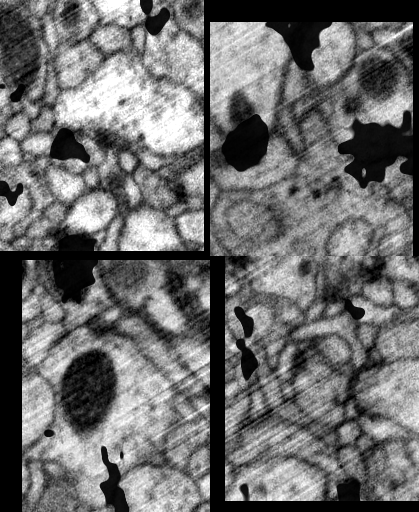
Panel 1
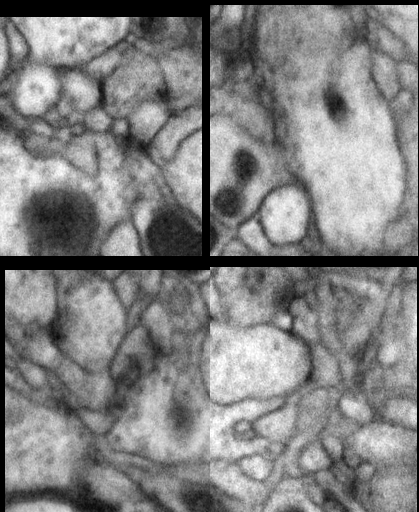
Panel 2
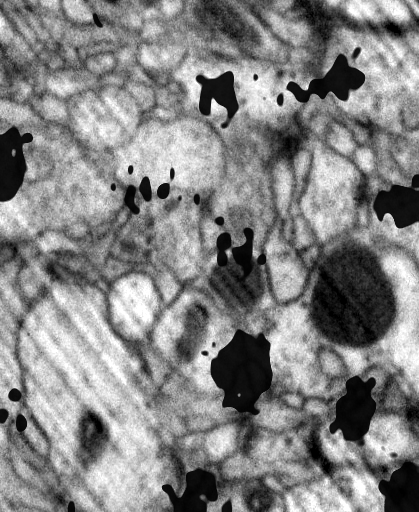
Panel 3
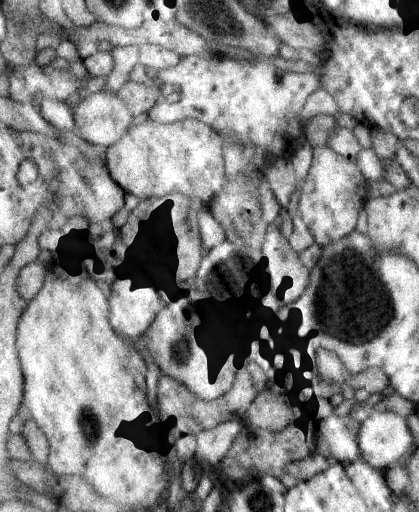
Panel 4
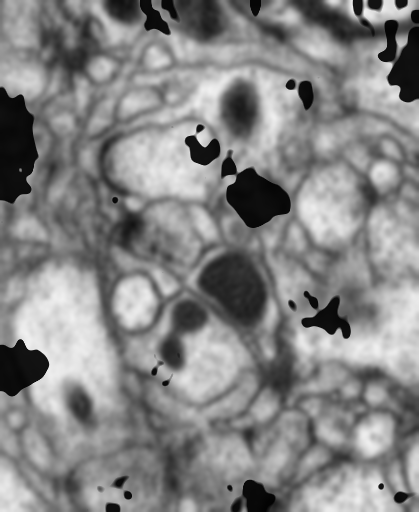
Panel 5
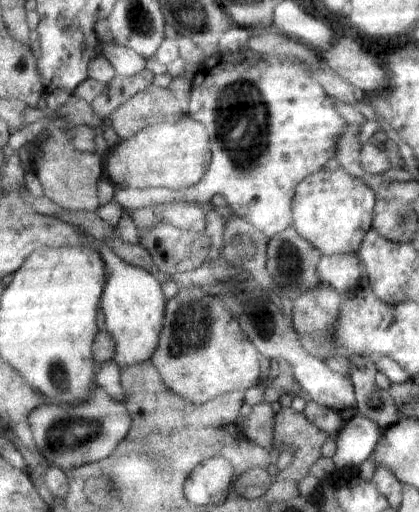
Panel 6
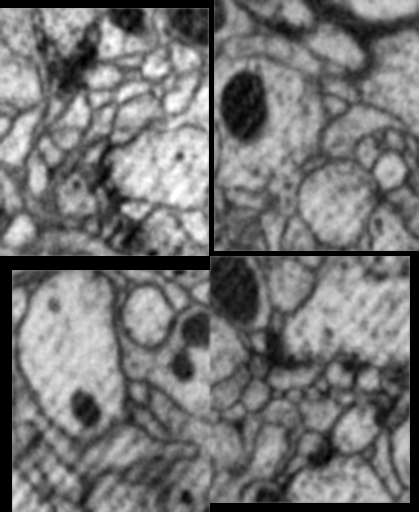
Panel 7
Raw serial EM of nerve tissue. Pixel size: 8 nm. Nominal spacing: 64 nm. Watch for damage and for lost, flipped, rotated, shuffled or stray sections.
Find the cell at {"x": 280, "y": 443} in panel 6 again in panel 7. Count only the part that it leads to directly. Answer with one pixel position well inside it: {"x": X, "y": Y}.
{"x": 285, "y": 411}

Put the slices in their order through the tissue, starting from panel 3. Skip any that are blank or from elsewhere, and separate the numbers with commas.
3, 4, 2, 5, 7, 1, 6

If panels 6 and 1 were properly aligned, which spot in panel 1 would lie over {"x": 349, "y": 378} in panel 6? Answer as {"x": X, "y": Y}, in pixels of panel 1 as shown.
{"x": 97, "y": 149}

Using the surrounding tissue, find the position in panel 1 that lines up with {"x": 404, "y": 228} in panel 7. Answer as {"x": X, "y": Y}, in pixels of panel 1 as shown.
{"x": 184, "y": 23}

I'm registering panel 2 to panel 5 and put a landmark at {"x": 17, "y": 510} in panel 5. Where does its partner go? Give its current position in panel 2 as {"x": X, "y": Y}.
{"x": 405, "y": 10}

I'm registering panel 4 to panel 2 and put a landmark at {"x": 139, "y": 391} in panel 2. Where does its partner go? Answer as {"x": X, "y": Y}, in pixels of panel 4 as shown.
{"x": 282, "y": 133}

